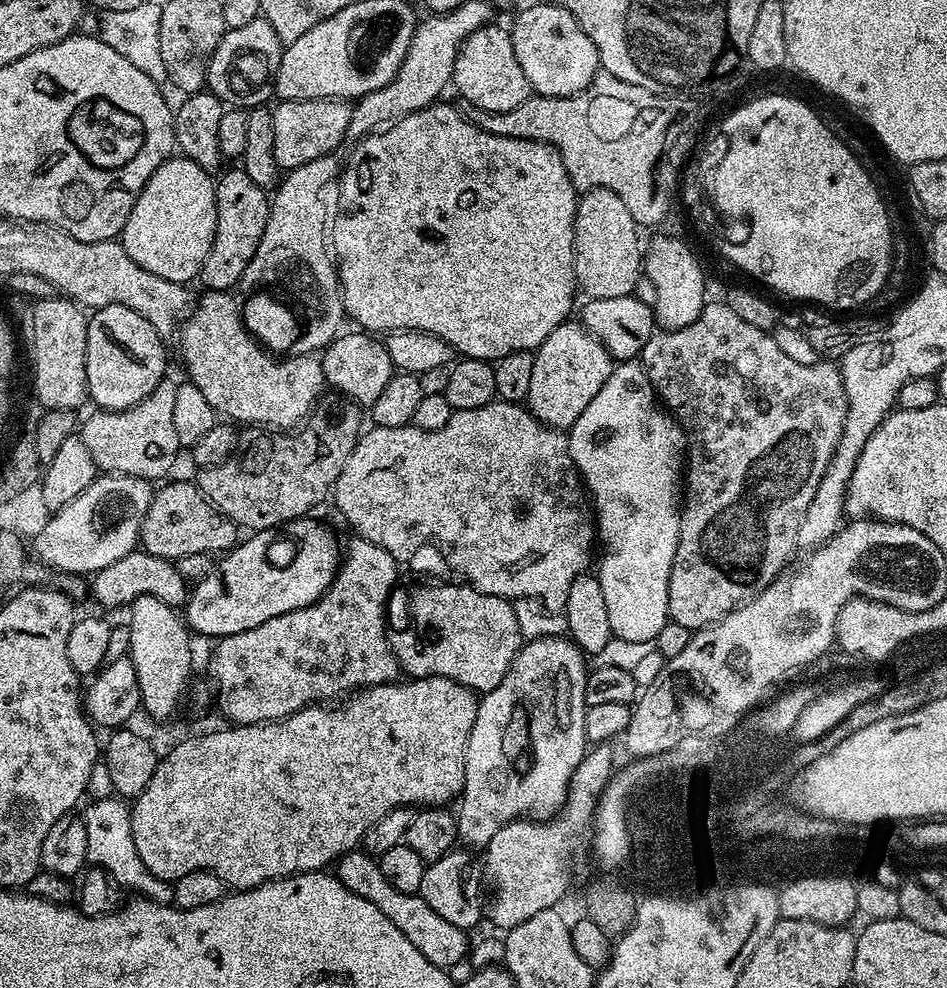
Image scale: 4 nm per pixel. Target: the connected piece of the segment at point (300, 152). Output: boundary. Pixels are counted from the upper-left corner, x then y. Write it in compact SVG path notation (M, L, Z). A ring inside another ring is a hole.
M280 100L272 108L274 118L274 158L276 165L282 170L291 170L298 166L306 166L306 162L314 162L314 158L333 155L340 143L345 143L352 104L347 100Z

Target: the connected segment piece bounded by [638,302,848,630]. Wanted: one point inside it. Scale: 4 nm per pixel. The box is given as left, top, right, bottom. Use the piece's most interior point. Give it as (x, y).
(760, 429)

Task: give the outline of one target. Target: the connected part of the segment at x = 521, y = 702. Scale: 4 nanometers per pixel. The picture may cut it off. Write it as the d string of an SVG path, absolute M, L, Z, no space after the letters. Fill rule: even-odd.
M547 636L529 640L514 658L506 678L494 690L479 697L478 718L470 730L466 750L466 778L459 797L460 812L456 816L456 830L469 849L487 848L490 838L511 820L535 818L546 820L556 815L568 801L570 778L582 762L589 747L584 729L584 691L589 669L584 668L585 653L571 639L564 636Z

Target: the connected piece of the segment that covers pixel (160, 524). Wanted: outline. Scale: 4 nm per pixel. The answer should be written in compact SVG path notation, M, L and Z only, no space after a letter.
M176 480L167 484L160 486L165 488L155 489L150 510L142 522L139 547L143 551L175 562L186 558L186 554L224 554L236 547L238 526L233 520L227 520L195 483Z

